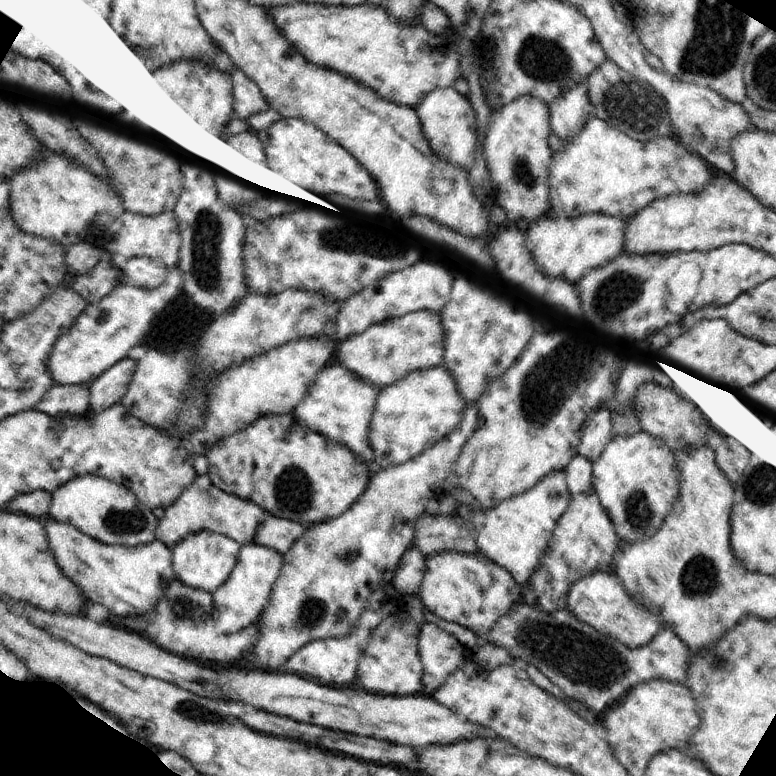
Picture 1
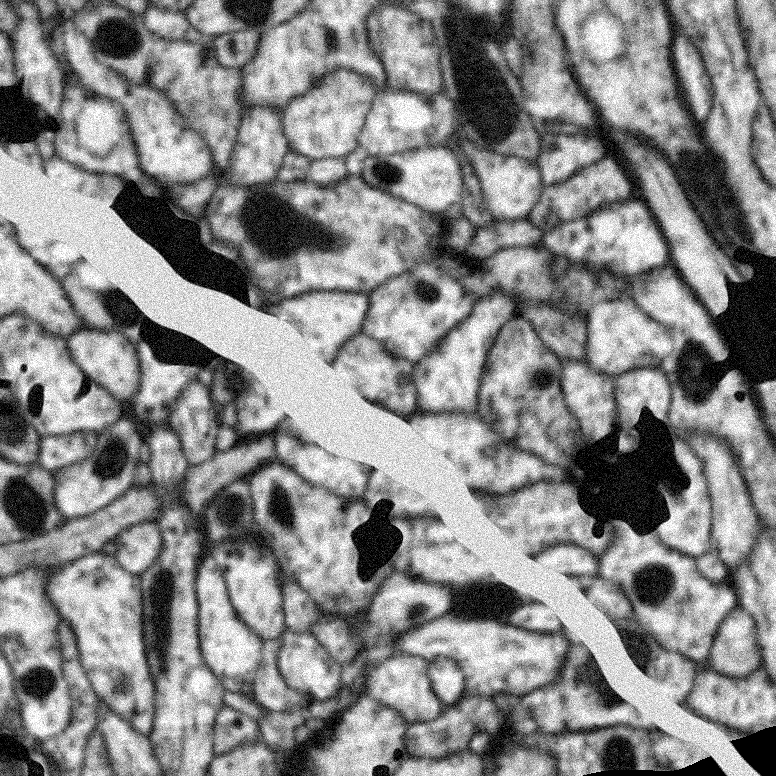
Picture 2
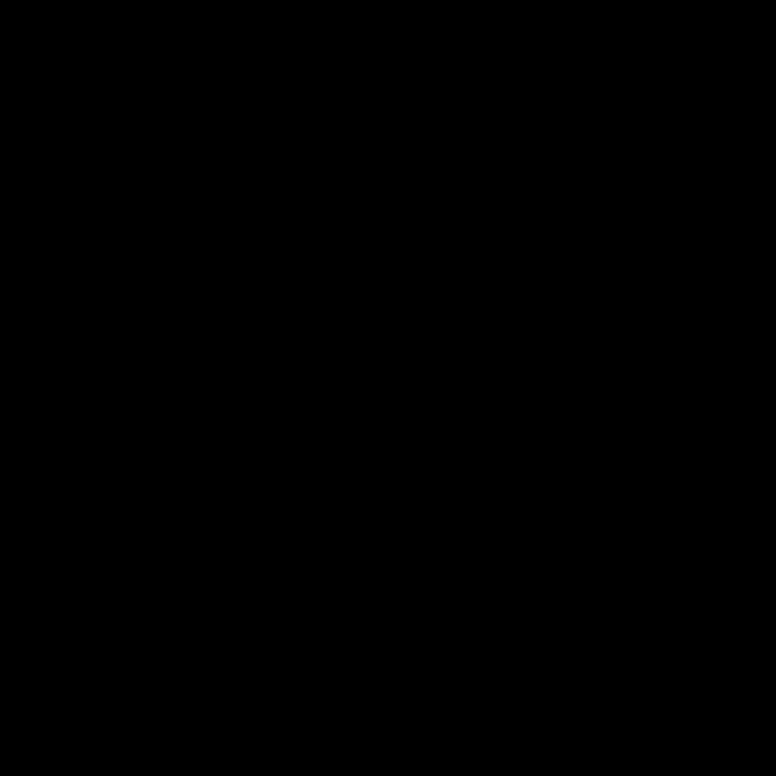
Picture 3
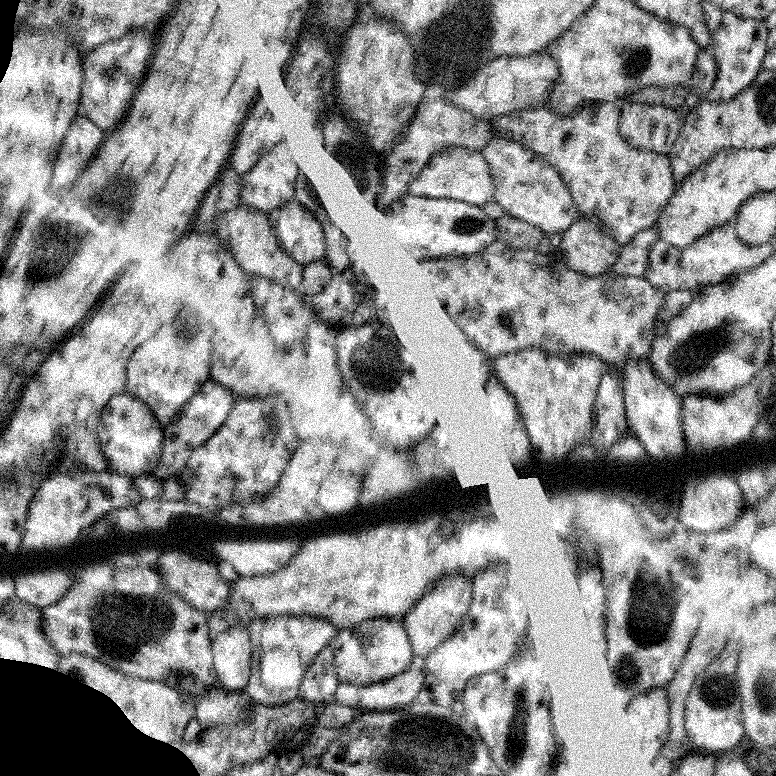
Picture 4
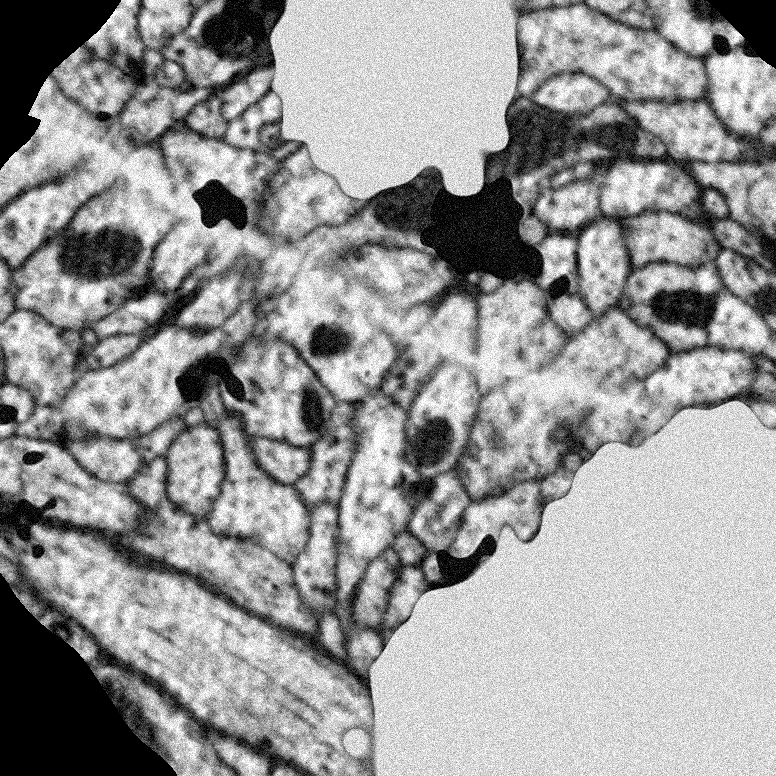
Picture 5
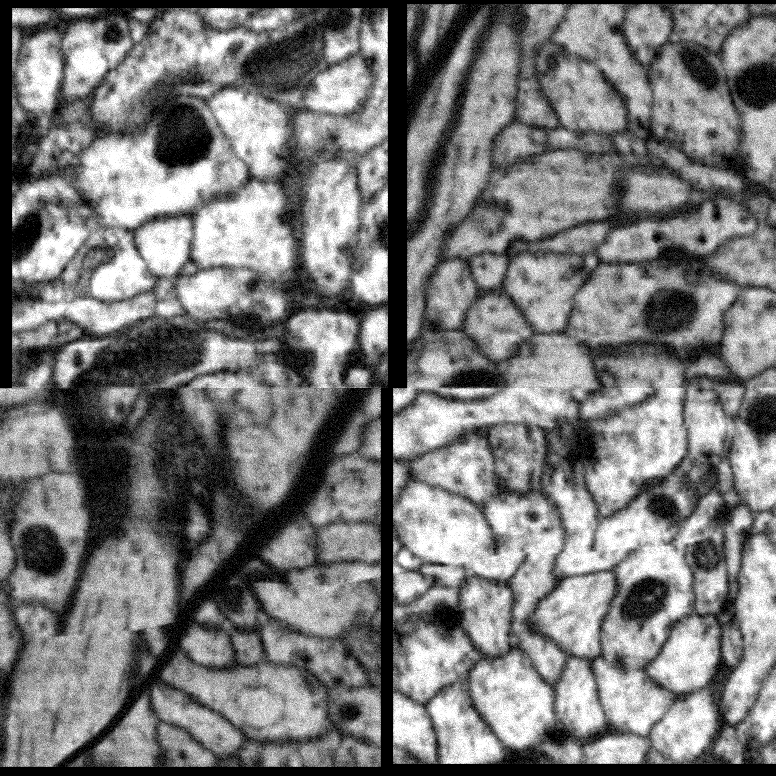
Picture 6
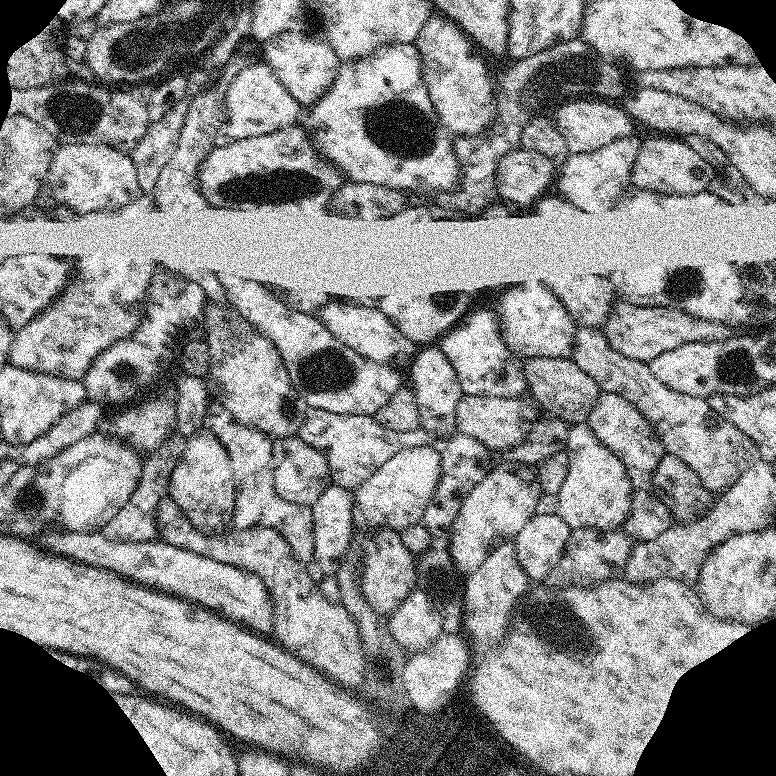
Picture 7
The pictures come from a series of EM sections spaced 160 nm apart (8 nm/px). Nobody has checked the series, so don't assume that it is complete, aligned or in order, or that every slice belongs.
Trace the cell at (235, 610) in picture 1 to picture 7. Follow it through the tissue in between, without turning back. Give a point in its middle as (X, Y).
(250, 449)

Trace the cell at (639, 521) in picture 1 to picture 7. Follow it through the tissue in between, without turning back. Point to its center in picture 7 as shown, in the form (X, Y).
(595, 492)

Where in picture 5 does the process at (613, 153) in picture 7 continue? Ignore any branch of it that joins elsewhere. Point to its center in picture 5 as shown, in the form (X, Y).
(603, 266)

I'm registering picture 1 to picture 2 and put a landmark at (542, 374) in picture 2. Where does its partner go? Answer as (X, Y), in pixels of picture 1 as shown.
(290, 486)

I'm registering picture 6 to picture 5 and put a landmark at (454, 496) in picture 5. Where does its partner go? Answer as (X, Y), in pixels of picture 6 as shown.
(312, 647)

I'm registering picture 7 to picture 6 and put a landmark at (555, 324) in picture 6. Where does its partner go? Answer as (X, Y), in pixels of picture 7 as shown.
(2, 383)

